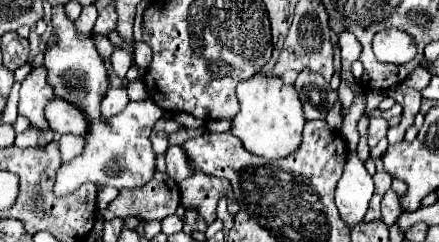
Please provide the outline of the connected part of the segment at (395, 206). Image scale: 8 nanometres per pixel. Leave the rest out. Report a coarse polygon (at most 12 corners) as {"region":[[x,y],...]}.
{"region":[[387,190],[381,202],[383,220],[399,218],[399,194]]}

